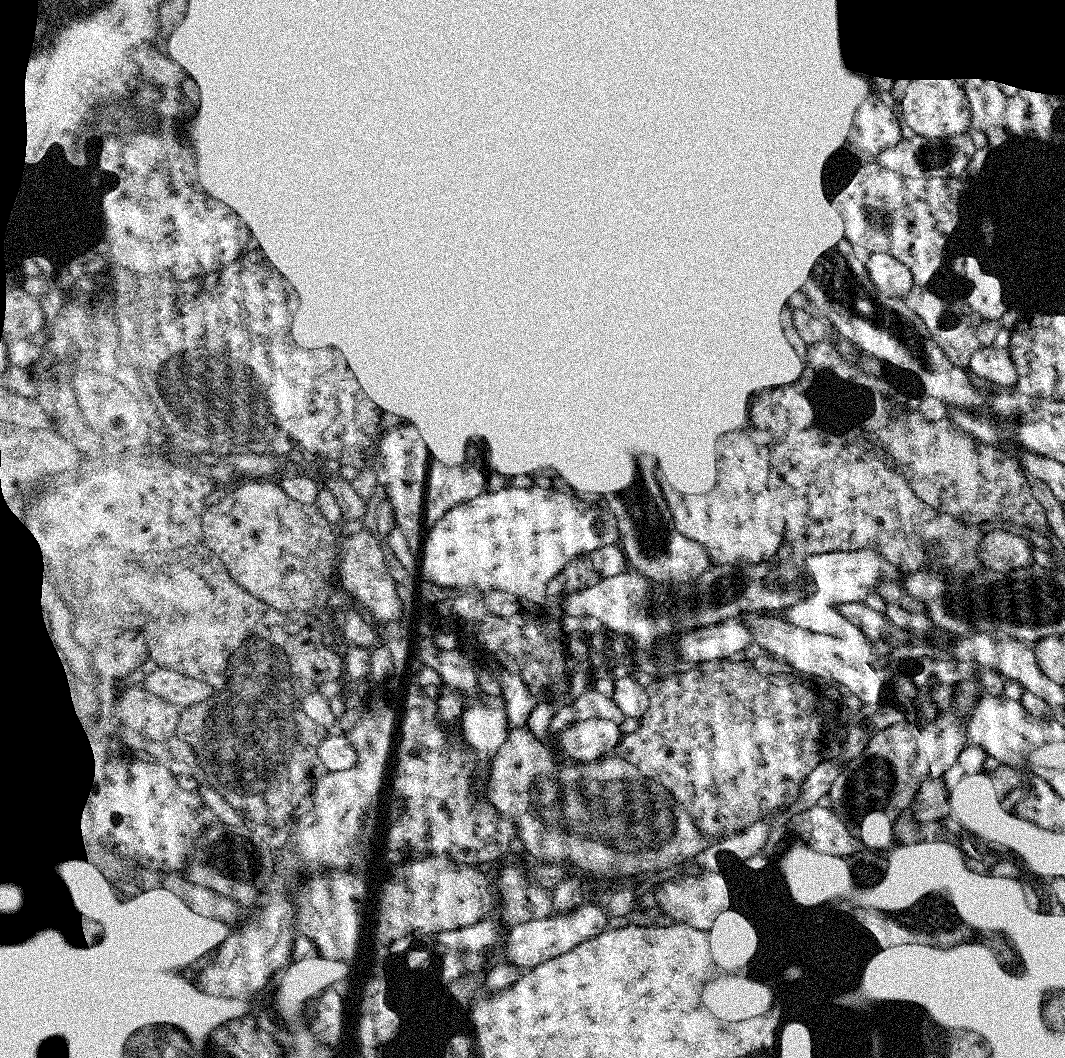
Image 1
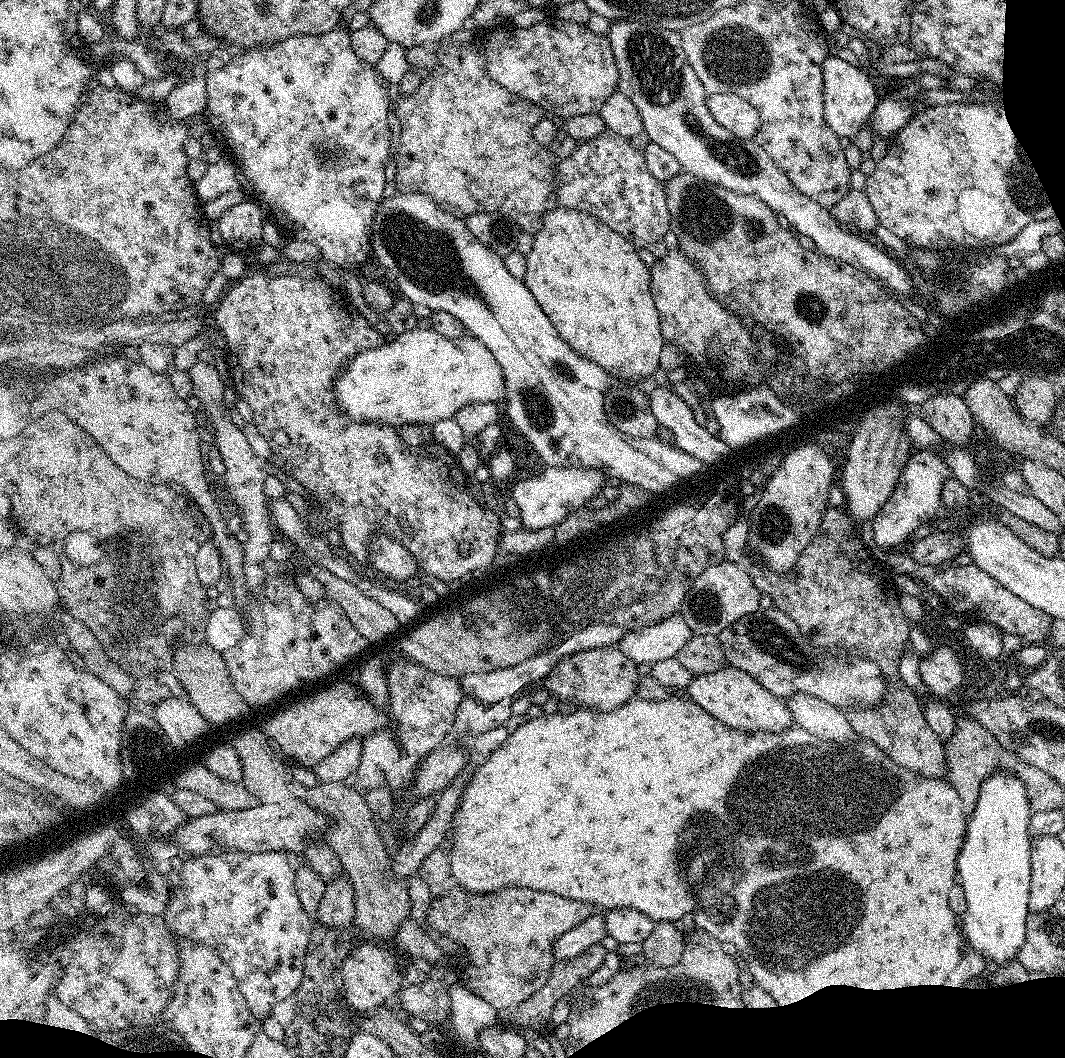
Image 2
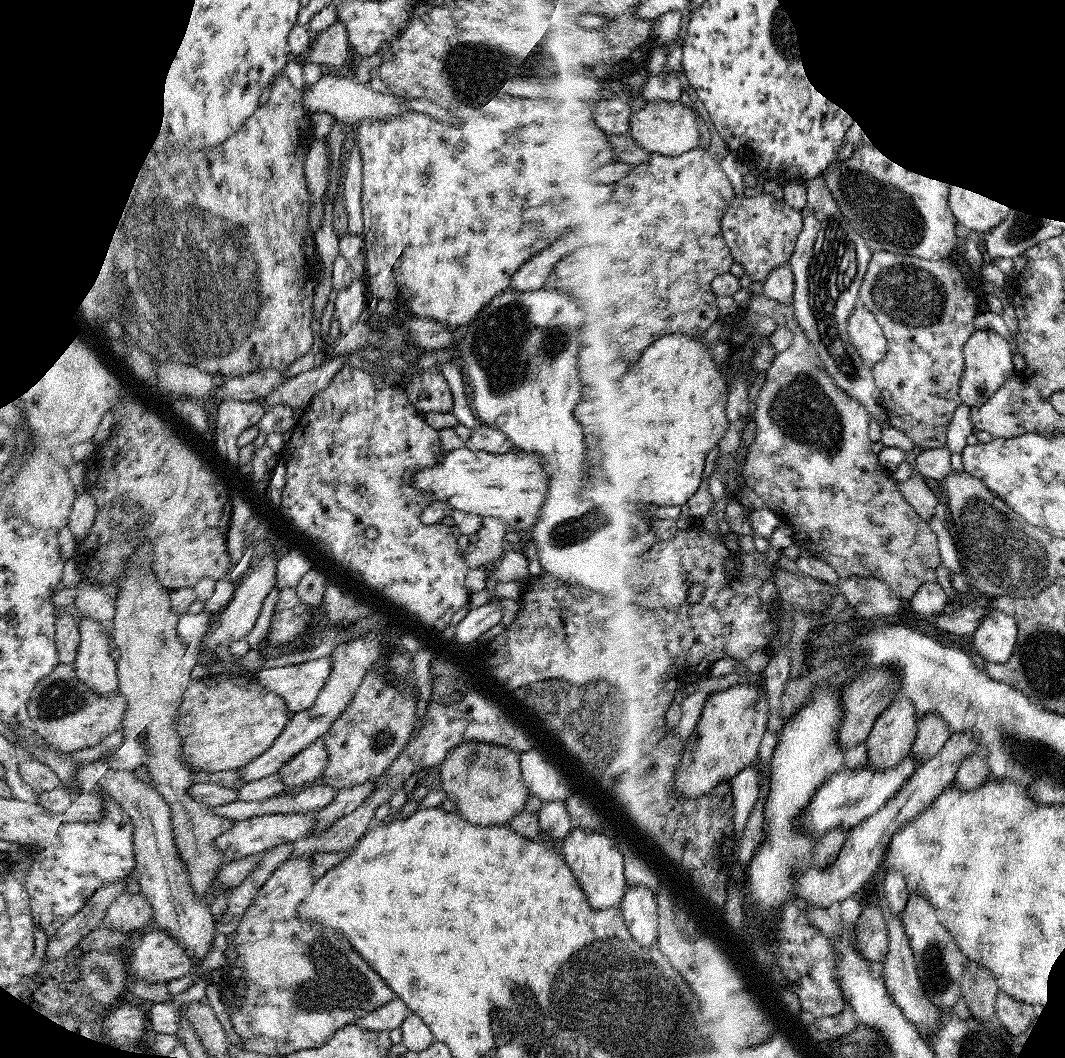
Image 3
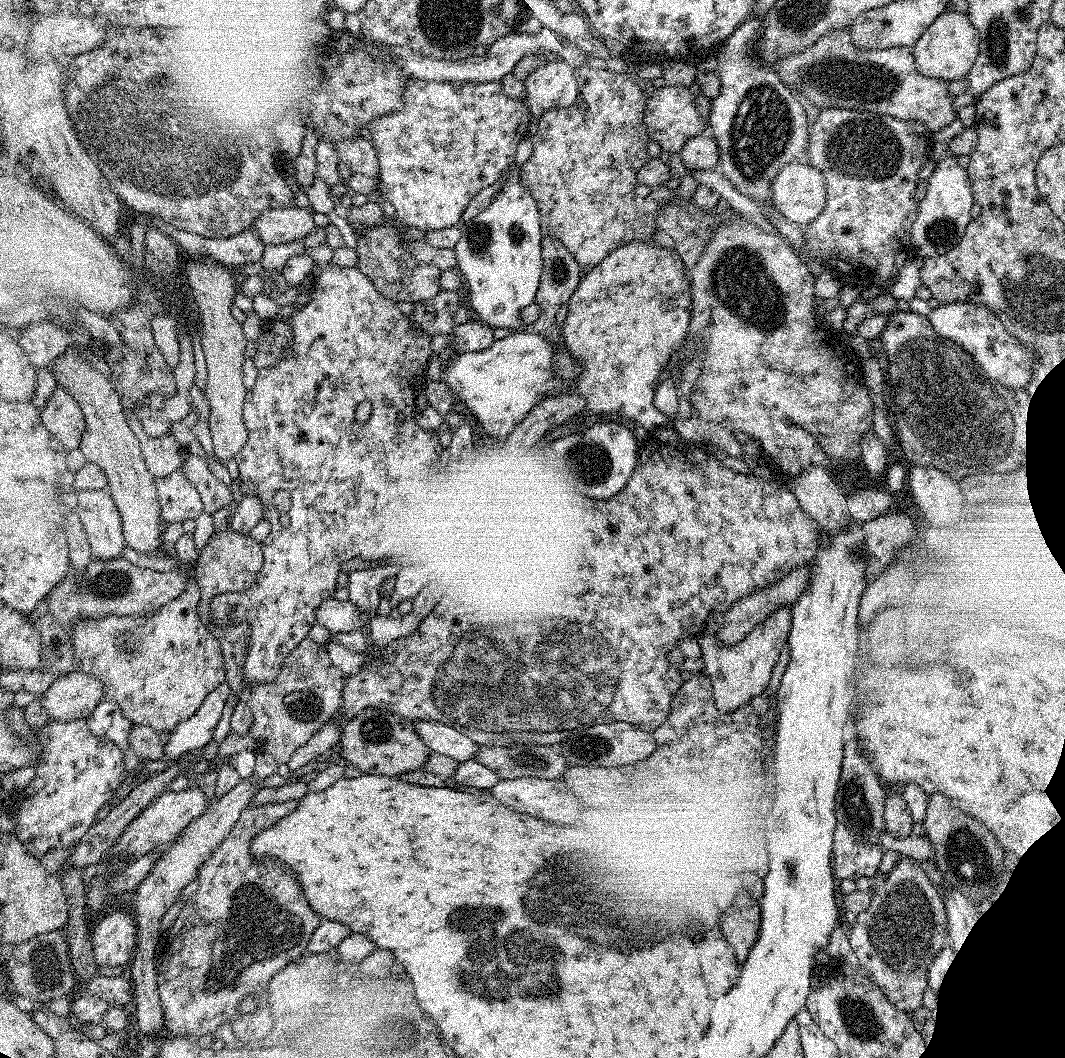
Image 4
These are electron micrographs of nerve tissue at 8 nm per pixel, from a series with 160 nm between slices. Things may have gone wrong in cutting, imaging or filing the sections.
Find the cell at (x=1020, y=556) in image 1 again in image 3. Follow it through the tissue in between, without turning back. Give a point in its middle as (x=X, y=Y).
(x=872, y=597)

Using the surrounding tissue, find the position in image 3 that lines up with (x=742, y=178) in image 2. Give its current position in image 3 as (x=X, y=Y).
(x=848, y=395)

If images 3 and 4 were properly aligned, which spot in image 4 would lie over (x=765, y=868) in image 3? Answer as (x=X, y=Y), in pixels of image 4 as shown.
(x=798, y=769)

